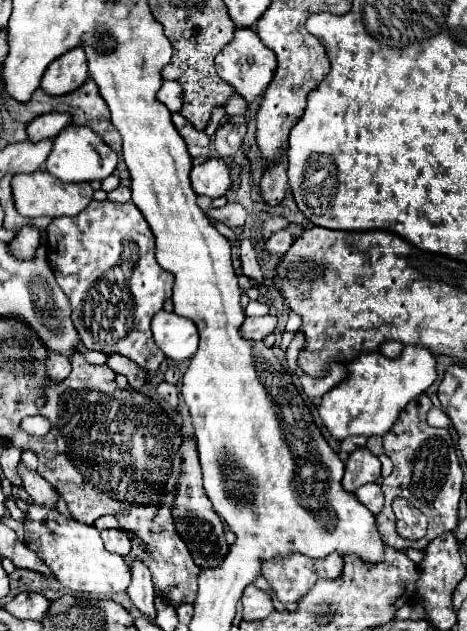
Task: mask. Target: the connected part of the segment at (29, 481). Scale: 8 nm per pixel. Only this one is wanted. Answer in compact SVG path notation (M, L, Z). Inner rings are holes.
M25 463L17 465L17 473L23 481L23 489L33 499L33 503L47 503L49 507L55 507L57 503L57 491L41 479L41 475L33 469L29 469Z

